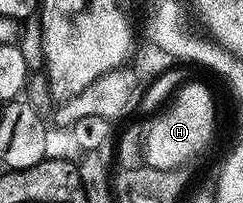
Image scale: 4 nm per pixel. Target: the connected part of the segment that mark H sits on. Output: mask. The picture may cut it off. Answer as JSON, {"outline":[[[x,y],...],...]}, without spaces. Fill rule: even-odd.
{"outline":[[[191,79],[183,83],[172,96],[168,103],[150,120],[149,133],[146,144],[143,146],[145,156],[145,167],[168,170],[169,168],[180,168],[189,165],[193,156],[198,156],[214,140],[214,127],[218,124],[218,108],[214,105],[214,96],[210,88],[200,81]]]}

